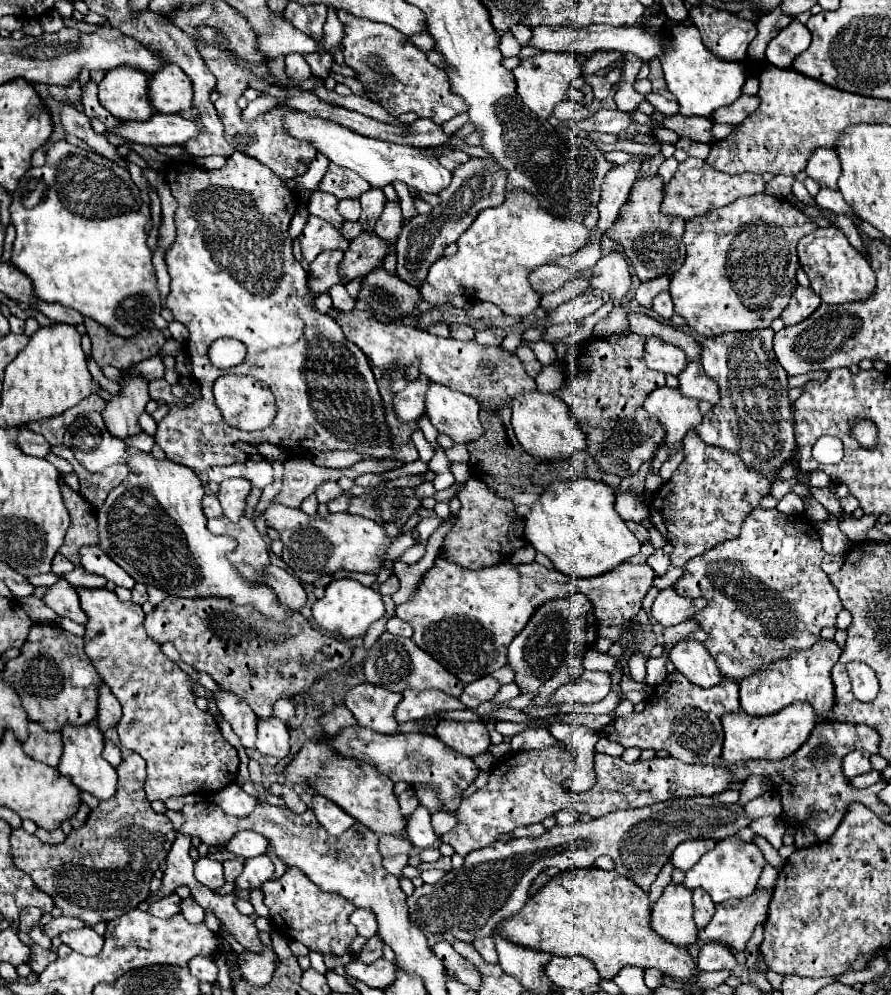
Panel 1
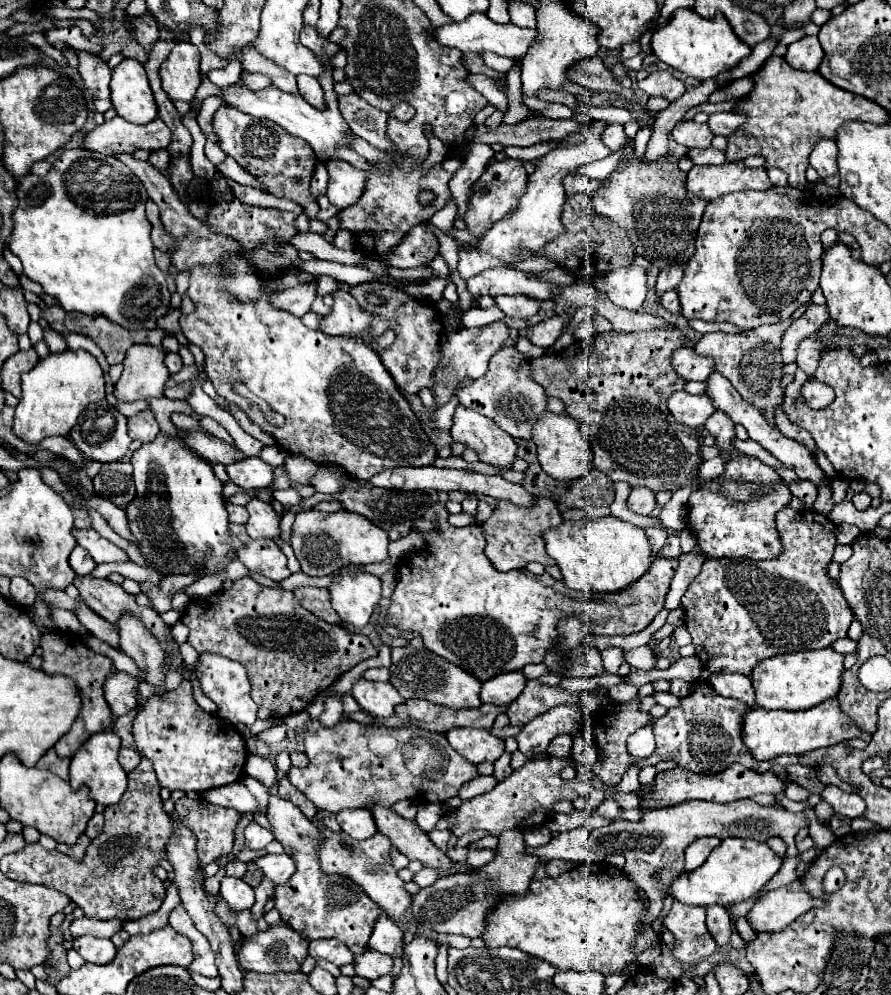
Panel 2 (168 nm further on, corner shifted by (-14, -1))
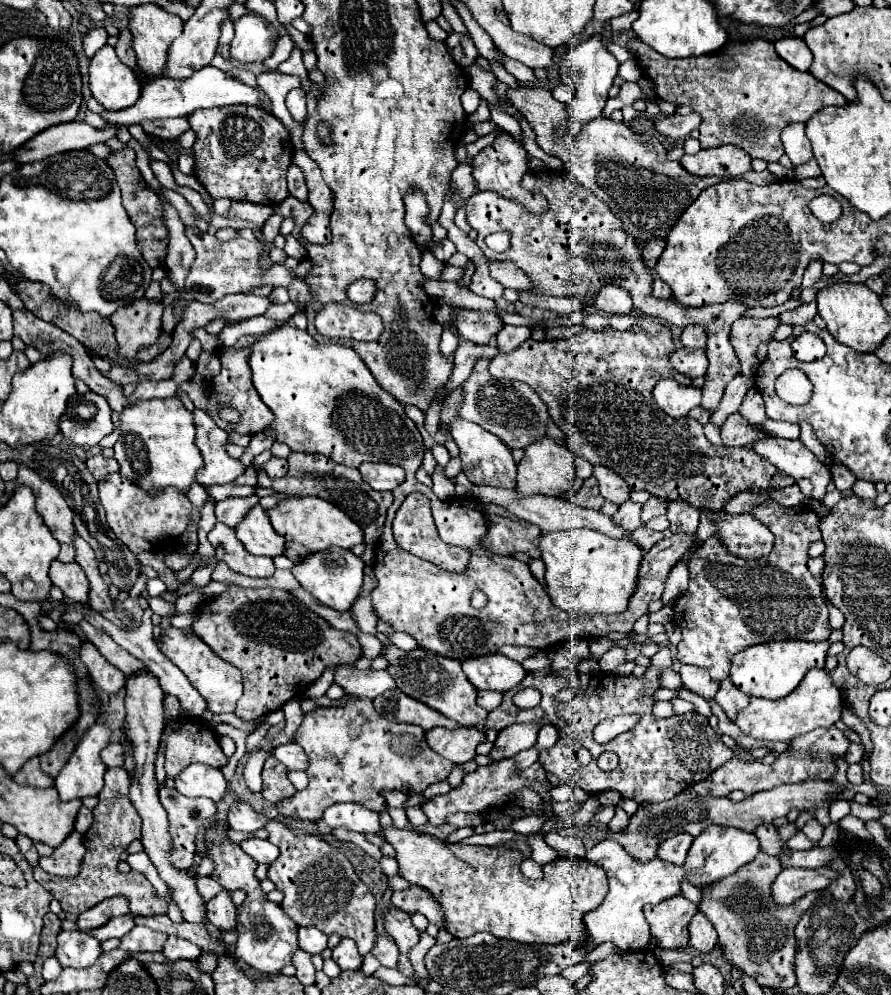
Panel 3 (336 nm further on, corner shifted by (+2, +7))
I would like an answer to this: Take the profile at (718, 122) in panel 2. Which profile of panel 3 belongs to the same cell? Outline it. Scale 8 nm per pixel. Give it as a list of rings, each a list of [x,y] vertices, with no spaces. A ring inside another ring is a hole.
[[[692,112],[688,116],[672,114],[672,116],[666,116],[666,118],[658,120],[654,126],[662,136],[684,138],[684,136],[688,136],[692,130],[696,130],[700,126],[700,114],[696,114],[696,112]]]

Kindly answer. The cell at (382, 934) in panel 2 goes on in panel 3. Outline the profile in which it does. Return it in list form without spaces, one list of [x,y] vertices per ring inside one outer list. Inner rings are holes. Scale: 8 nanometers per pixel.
[[[378,936],[372,948],[372,954],[382,962],[382,966],[388,966],[388,968],[398,966],[398,948],[390,936]]]

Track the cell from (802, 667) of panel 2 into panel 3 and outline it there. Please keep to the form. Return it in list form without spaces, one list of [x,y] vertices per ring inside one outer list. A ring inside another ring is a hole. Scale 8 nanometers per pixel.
[[[788,640],[788,642],[768,642],[758,644],[742,650],[732,658],[730,668],[730,680],[738,690],[750,690],[744,692],[748,696],[766,698],[766,700],[778,700],[788,696],[796,690],[796,686],[802,682],[808,670],[812,668],[824,668],[826,650],[830,642],[802,642],[802,640]]]

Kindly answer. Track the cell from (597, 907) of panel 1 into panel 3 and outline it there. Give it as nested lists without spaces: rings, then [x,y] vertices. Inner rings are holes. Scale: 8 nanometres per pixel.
[[[396,826],[382,828],[380,834],[396,850],[400,876],[430,890],[442,904],[448,918],[446,930],[452,936],[468,938],[476,932],[488,932],[524,944],[564,944],[570,940],[578,940],[582,946],[588,944],[584,916],[604,900],[608,876],[604,868],[586,858],[556,858],[542,866],[544,876],[540,880],[530,880],[520,872],[524,856],[518,850],[446,844],[430,834],[398,830]],[[464,902],[472,910],[466,910]]]

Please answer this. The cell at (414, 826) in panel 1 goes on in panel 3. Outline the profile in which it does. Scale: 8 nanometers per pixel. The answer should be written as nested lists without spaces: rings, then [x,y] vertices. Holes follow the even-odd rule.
[[[392,790],[392,792],[384,792],[382,794],[386,798],[386,804],[390,808],[404,808],[404,804],[408,802],[408,796],[404,792],[398,792],[398,790]]]

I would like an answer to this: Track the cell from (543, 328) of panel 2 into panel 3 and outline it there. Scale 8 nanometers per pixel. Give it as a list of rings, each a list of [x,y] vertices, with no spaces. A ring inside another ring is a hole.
[[[504,324],[504,328],[498,332],[498,348],[500,348],[500,352],[512,352],[528,338],[530,338],[528,326]]]

